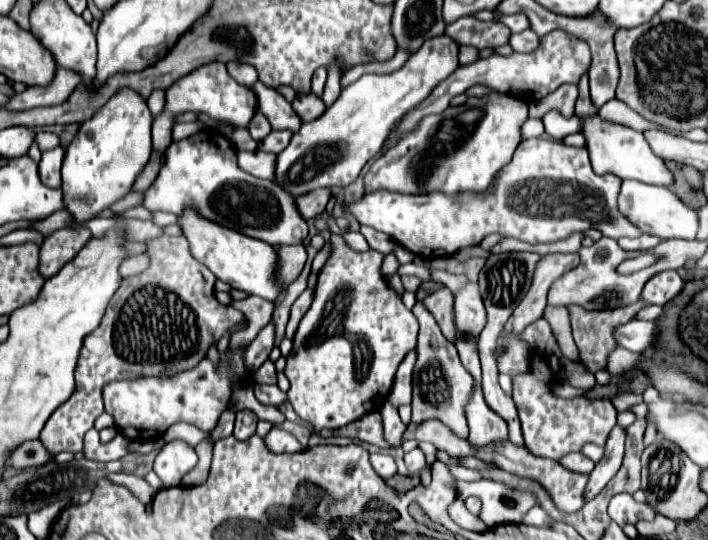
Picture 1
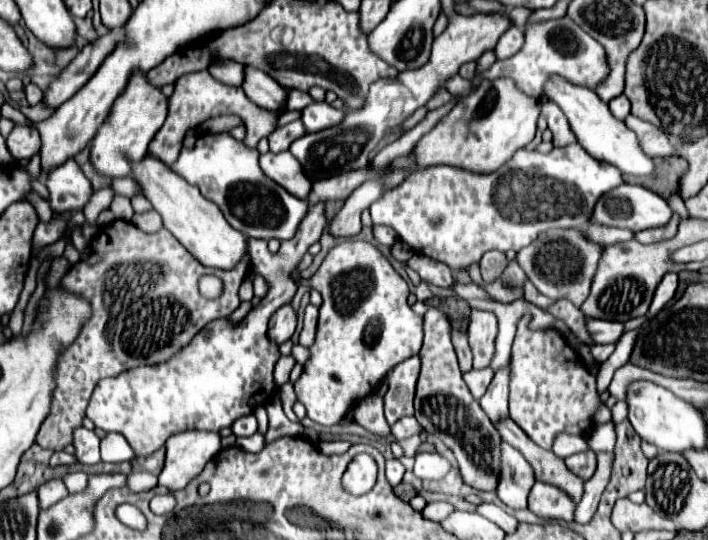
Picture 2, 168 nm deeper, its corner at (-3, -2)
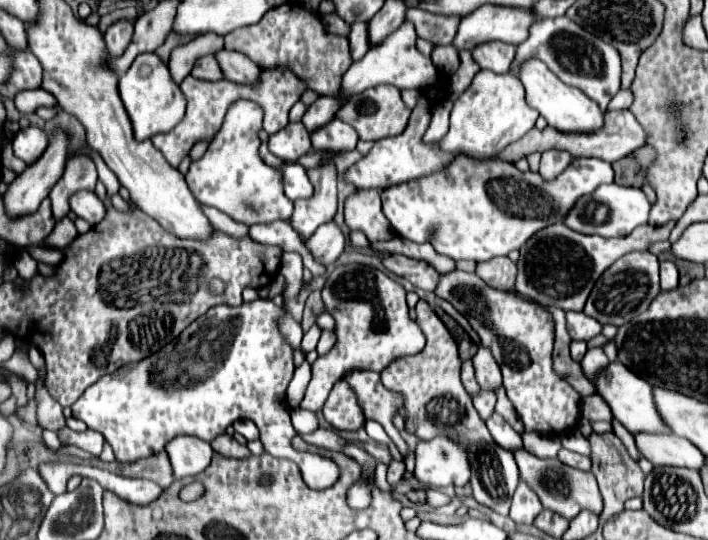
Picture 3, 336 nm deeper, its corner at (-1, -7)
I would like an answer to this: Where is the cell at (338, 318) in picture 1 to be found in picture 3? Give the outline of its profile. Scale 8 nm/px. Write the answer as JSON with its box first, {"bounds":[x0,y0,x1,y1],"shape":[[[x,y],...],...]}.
{"bounds":[301,264,425,412],"shape":[[[347,264],[327,274],[323,286],[323,302],[327,312],[335,318],[335,348],[315,360],[313,378],[301,408],[319,412],[337,380],[351,370],[375,370],[381,372],[391,360],[407,354],[417,354],[425,346],[425,336],[419,326],[409,318],[405,290],[401,284],[391,280],[385,272]]]}

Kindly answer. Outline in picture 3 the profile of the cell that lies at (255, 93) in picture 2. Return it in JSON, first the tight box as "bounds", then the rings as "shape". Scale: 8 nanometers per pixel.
{"bounds":[215,50,259,84],"shape":[[[217,50],[215,52],[217,64],[221,66],[221,72],[225,78],[233,82],[243,82],[243,84],[253,84],[259,76],[259,66],[251,62],[245,54],[235,52],[235,50]]]}

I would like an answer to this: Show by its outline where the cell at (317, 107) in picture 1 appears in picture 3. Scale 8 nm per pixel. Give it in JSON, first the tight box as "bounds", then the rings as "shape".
{"bounds":[311,118,359,154],"shape":[[[333,118],[329,124],[325,124],[323,128],[311,134],[311,142],[315,150],[337,150],[337,154],[355,150],[357,140],[359,138],[353,126],[341,122],[339,118]]]}

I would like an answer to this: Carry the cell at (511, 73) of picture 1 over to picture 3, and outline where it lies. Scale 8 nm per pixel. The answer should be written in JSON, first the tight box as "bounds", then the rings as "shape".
{"bounds":[513,16,621,110],"shape":[[[567,16],[543,18],[531,26],[529,38],[517,46],[513,70],[517,68],[517,64],[525,62],[527,58],[543,60],[559,80],[585,92],[585,96],[591,98],[593,102],[597,102],[601,106],[601,110],[607,110],[607,104],[621,88],[619,52],[613,46],[609,46],[607,42],[603,42],[601,38],[597,38],[595,34],[589,34],[587,30],[583,30],[579,24],[569,20]]]}

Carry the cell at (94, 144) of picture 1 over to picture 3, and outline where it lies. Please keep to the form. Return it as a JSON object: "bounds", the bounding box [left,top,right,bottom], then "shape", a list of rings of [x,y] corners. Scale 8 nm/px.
{"bounds":[119,52,187,140],"shape":[[[145,52],[135,58],[131,68],[119,78],[119,92],[123,92],[123,104],[133,122],[137,140],[147,140],[159,132],[169,132],[181,122],[187,108],[185,96],[173,82],[167,64],[153,52]]]}

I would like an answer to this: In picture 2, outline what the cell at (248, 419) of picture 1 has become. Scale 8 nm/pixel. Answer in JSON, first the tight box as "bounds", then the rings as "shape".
{"bounds":[231,415,257,437],"shape":[[[243,415],[231,425],[231,429],[237,437],[251,437],[257,431],[257,419],[255,415]]]}

